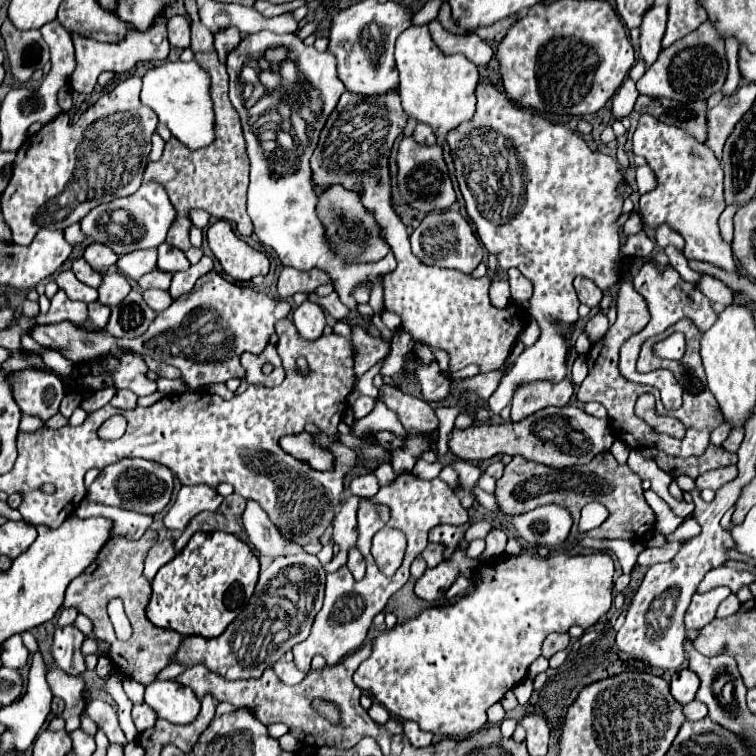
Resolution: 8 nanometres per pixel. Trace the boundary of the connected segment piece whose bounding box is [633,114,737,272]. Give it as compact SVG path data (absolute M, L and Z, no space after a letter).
M643 114L633 132L633 154L643 156L657 178L657 186L639 198L643 224L651 230L667 224L679 232L685 238L687 260L703 260L725 272L737 272L731 248L721 240L717 226L717 218L725 210L725 200L723 170L713 150L691 138L683 128L669 126Z

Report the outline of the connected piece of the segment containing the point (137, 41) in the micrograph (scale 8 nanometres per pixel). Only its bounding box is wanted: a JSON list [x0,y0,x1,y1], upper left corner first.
[69,16,169,94]

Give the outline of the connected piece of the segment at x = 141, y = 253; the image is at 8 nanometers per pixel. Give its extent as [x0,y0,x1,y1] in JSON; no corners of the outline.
[117,250,157,280]

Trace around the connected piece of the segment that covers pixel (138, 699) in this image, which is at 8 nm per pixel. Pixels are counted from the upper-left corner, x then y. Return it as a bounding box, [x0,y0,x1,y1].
[123,680,143,704]

